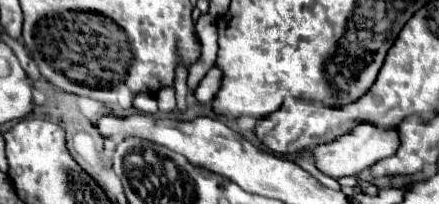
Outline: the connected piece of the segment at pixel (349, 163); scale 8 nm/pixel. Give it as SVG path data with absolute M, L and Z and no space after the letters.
M359 125L349 135L339 137L335 143L327 143L327 145L315 147L311 151L311 155L313 155L315 167L321 173L325 173L327 177L339 179L339 177L345 177L345 175L359 175L361 171L365 171L367 167L371 167L379 159L391 157L395 153L397 143L399 143L397 131L379 131L377 127L371 127L371 125Z

